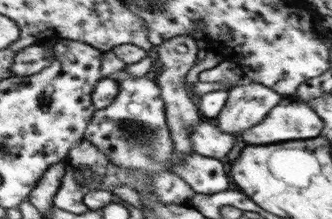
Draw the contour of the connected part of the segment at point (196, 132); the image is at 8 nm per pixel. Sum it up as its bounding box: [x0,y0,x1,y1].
[191,117,236,161]

